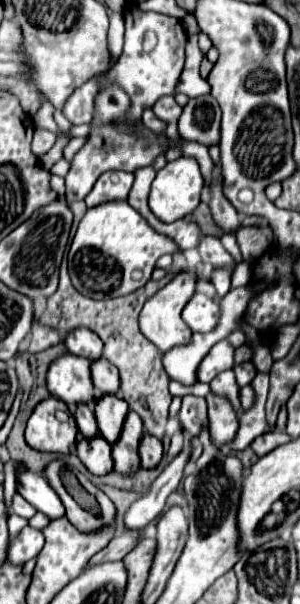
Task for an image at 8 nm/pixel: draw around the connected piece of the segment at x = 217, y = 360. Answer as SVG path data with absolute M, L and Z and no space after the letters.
M219 341L211 347L211 353L203 357L203 361L197 367L197 379L201 383L209 383L215 375L219 375L225 369L233 369L233 345L229 341Z

